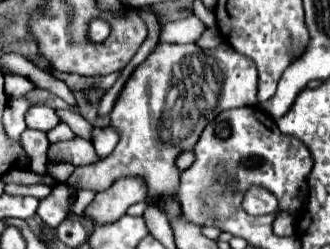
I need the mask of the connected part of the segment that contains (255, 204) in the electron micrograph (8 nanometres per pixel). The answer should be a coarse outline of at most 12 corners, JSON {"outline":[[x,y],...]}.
{"outline":[[250,186],[242,206],[250,214],[270,214],[276,198],[264,188]]}

